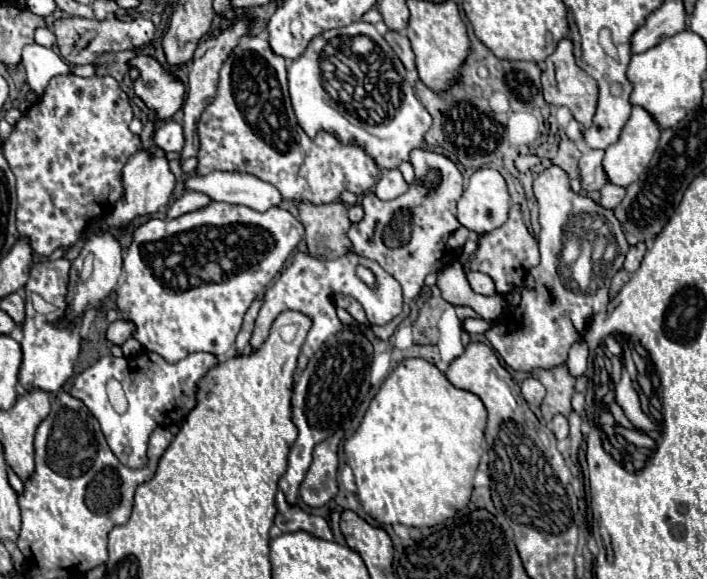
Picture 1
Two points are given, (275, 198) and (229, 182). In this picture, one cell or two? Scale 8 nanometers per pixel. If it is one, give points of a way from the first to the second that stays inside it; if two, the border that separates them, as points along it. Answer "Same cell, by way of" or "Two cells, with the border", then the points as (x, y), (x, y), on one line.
Same cell, by way of (268, 192)

